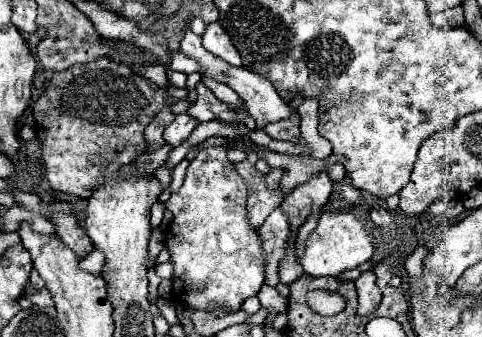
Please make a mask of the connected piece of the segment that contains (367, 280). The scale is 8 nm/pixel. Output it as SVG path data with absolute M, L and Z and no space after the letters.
M371 270L363 272L355 280L355 286L357 286L357 294L359 294L357 312L359 312L359 316L369 316L381 304L381 290L375 284L375 274Z

